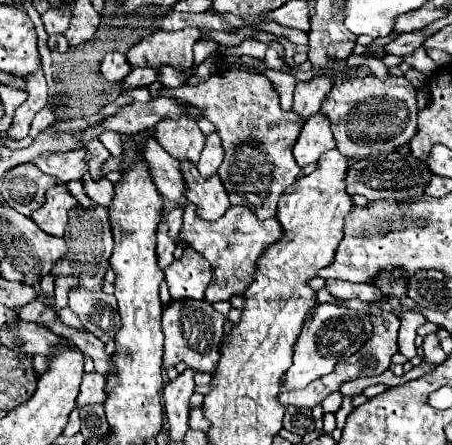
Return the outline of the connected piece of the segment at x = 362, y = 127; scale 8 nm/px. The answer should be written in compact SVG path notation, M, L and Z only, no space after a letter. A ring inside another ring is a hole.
M374 75L364 79L338 81L324 99L320 111L330 117L336 149L342 155L350 157L350 161L380 151L394 151L402 145L408 145L418 129L416 89L404 75L388 75L382 81Z

